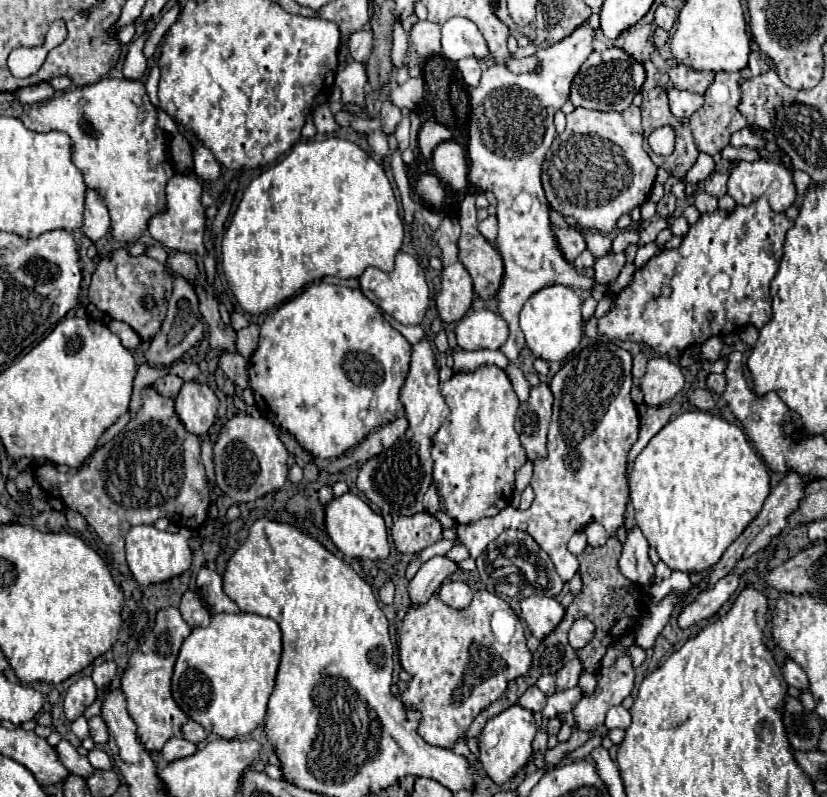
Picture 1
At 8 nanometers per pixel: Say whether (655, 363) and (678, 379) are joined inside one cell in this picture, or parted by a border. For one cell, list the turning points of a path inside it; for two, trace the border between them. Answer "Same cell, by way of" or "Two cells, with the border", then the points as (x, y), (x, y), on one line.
Same cell, by way of (667, 371)

